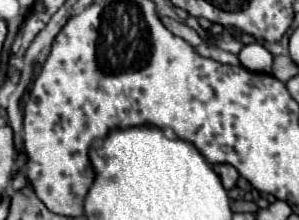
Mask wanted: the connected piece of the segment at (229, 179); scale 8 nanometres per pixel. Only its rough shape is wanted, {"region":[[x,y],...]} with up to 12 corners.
{"region":[[214,166],[226,190],[232,190],[238,182],[234,166]]}

